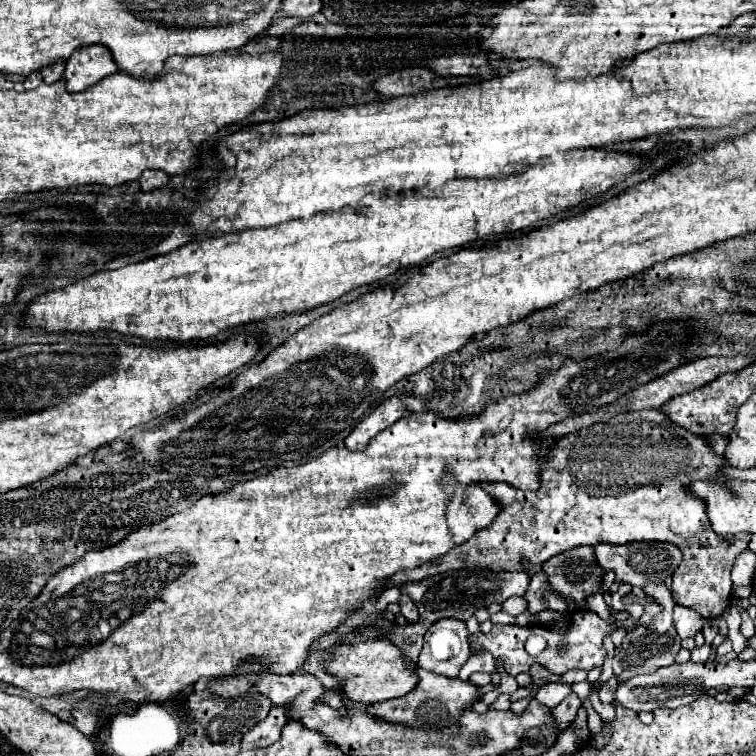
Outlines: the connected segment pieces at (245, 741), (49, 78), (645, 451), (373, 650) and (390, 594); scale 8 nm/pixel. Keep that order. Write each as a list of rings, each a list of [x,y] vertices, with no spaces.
[[[290,705],[272,707],[266,721],[258,723],[252,731],[248,731],[242,737],[242,743],[240,743],[242,749],[258,749],[258,747],[276,743],[282,735],[282,725],[288,721],[288,713],[290,713]]]
[[[58,61],[54,65],[44,67],[40,70],[43,81],[46,84],[52,84],[62,78],[65,69],[65,62]]]
[[[660,409],[626,411],[606,423],[596,423],[564,435],[558,445],[554,445],[554,453],[550,453],[548,457],[550,461],[546,461],[546,469],[542,469],[542,489],[538,493],[510,489],[502,483],[488,485],[492,497],[498,497],[502,505],[502,513],[490,527],[474,533],[470,541],[456,545],[444,557],[428,561],[426,565],[420,565],[410,573],[398,573],[398,577],[384,581],[382,587],[420,581],[422,577],[454,569],[482,567],[492,571],[526,571],[526,561],[530,565],[542,565],[550,557],[582,545],[596,547],[600,543],[624,545],[632,541],[668,541],[678,545],[684,555],[678,573],[674,573],[672,577],[672,595],[676,597],[676,601],[688,609],[694,609],[704,619],[716,619],[724,613],[732,593],[730,569],[736,557],[748,547],[751,533],[725,536],[714,533],[708,521],[706,501],[702,497],[696,497],[696,493],[690,493],[690,485],[694,481],[730,481],[730,477],[724,473],[724,467],[730,465],[728,459],[724,455],[718,455],[704,435],[682,429]]]
[[[374,639],[354,645],[344,645],[344,649],[334,647],[334,657],[326,661],[326,669],[338,675],[342,681],[342,691],[348,701],[360,705],[372,705],[378,701],[388,701],[402,697],[416,689],[418,675],[414,665],[406,665],[406,655],[390,639]]]
[[[391,587],[384,590],[377,600],[377,604],[375,606],[376,607],[375,615],[380,615],[384,611],[386,611],[386,608],[389,604],[397,603],[400,595],[401,590],[398,587]]]

